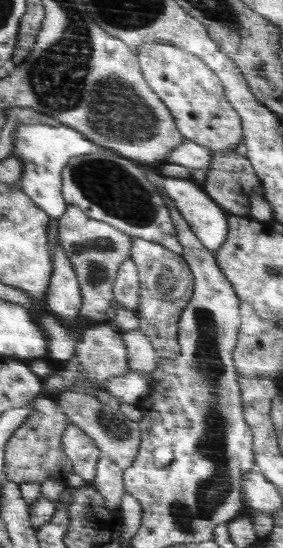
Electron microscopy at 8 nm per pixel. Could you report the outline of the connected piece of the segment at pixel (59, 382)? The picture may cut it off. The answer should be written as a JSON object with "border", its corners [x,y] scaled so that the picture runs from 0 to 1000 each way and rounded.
{"border":[[[392,586],[332,591],[325,599],[311,599],[290,609],[290,622],[269,630],[261,650],[212,662],[212,670],[194,673],[180,688],[155,693],[148,721],[194,730],[219,714],[261,714],[336,723],[399,741],[420,741],[431,735],[431,730],[392,726],[396,717],[382,714],[382,708],[364,708],[364,701],[382,693],[445,686],[463,677],[442,613]]]}

